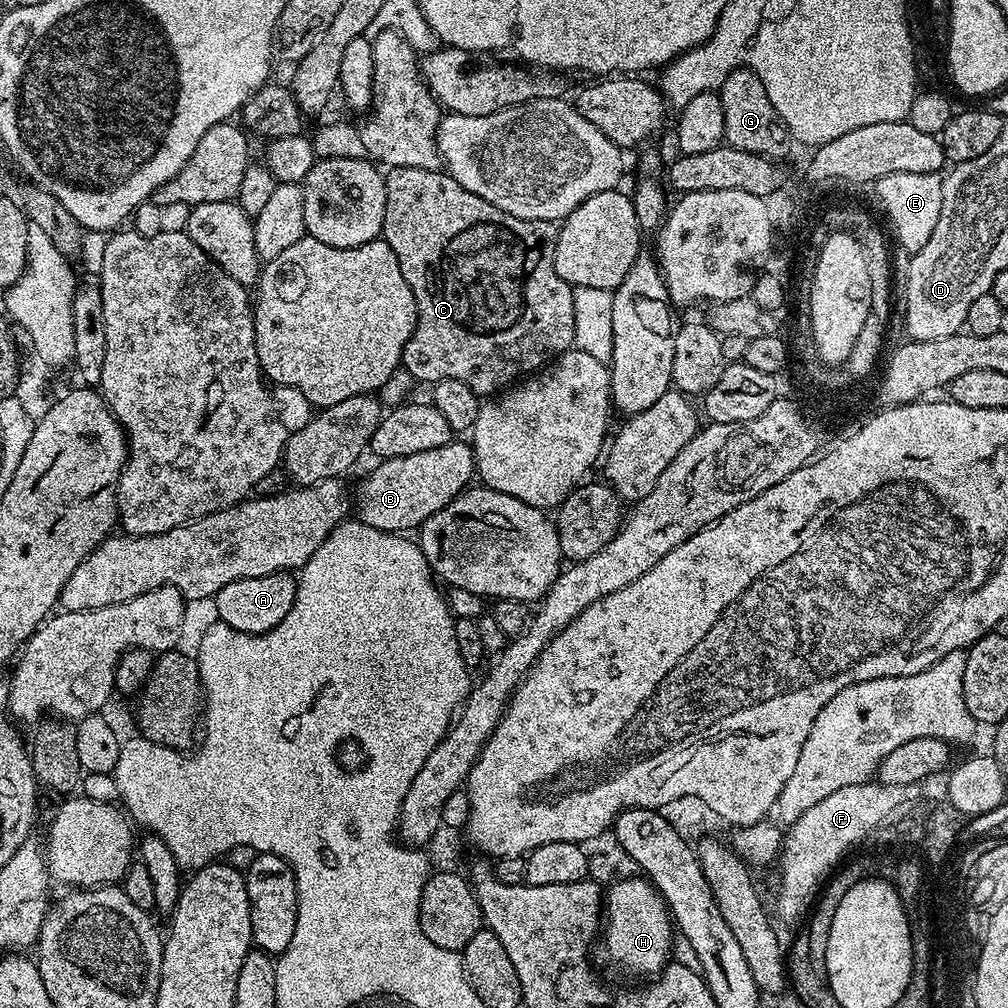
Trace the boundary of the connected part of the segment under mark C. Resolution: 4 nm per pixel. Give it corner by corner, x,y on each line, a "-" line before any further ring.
393,168
387,173
384,185
386,186
386,214
382,239
388,243
390,250
394,250
394,258
398,258
398,266
402,266
402,278
406,278
406,286
410,286
416,303
416,325
404,347
402,361
403,371
407,372
413,381
421,380
425,386
434,385
439,380
466,382
466,386
474,389
477,396
488,398
545,367
560,353
569,351
575,345
574,288
556,272
558,232
549,221
514,218
498,210
498,206
486,202
486,198
478,198
478,194
470,194
470,190
462,187
444,170

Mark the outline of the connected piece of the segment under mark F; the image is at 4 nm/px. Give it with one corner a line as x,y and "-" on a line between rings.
869,782
842,786
834,790
834,794
822,798
822,802
810,806
798,822
791,824
782,840
782,851
778,856
780,889
776,892
777,914
784,920
792,920
804,907
807,909
814,900
810,894
812,884
834,868
837,856
848,847
848,843
861,836
864,829
872,828
889,809
896,807
901,798
901,787

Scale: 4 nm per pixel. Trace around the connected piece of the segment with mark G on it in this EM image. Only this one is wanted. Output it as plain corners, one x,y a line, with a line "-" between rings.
736,68
729,72
718,90
722,102
722,118
724,119
724,139
727,147
738,150
750,150
759,156
768,156
779,161
780,156
794,148
794,141
788,128
782,122
778,110
770,103
766,95
766,86
762,86
762,78
748,68

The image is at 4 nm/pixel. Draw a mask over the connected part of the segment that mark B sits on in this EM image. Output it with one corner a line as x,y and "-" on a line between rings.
453,442
438,446
438,450
381,459
379,463
354,492
354,512
360,523
397,534
411,533
411,528
412,531
419,529
426,518
442,510
473,483
476,471
476,456
468,442

